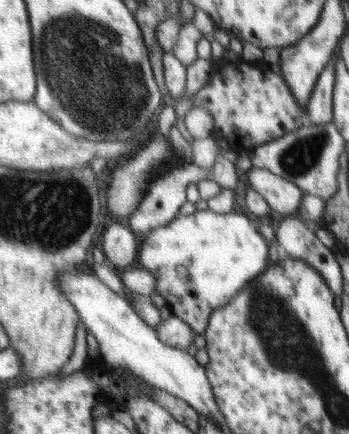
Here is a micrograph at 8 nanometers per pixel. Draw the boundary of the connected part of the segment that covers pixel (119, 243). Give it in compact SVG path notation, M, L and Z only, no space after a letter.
M124 221L113 223L104 234L102 240L104 253L111 265L126 269L137 263L138 243L134 232Z

